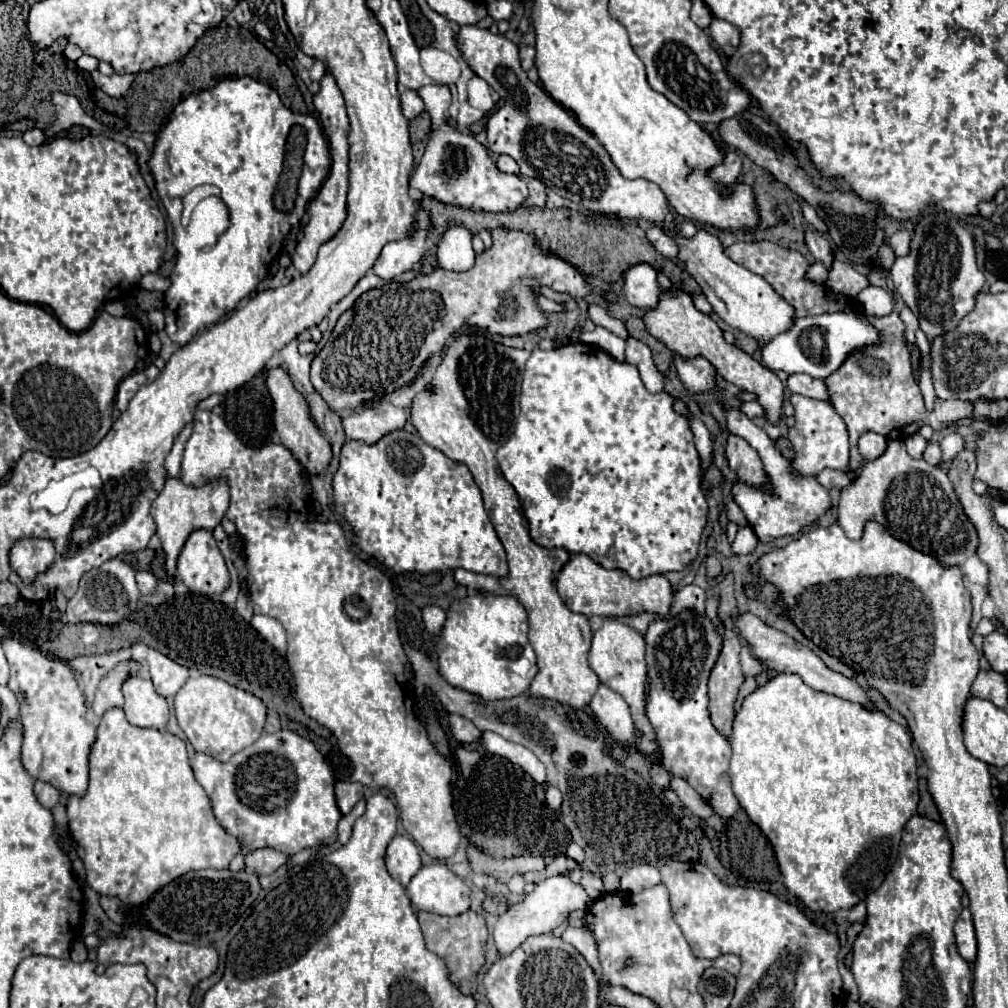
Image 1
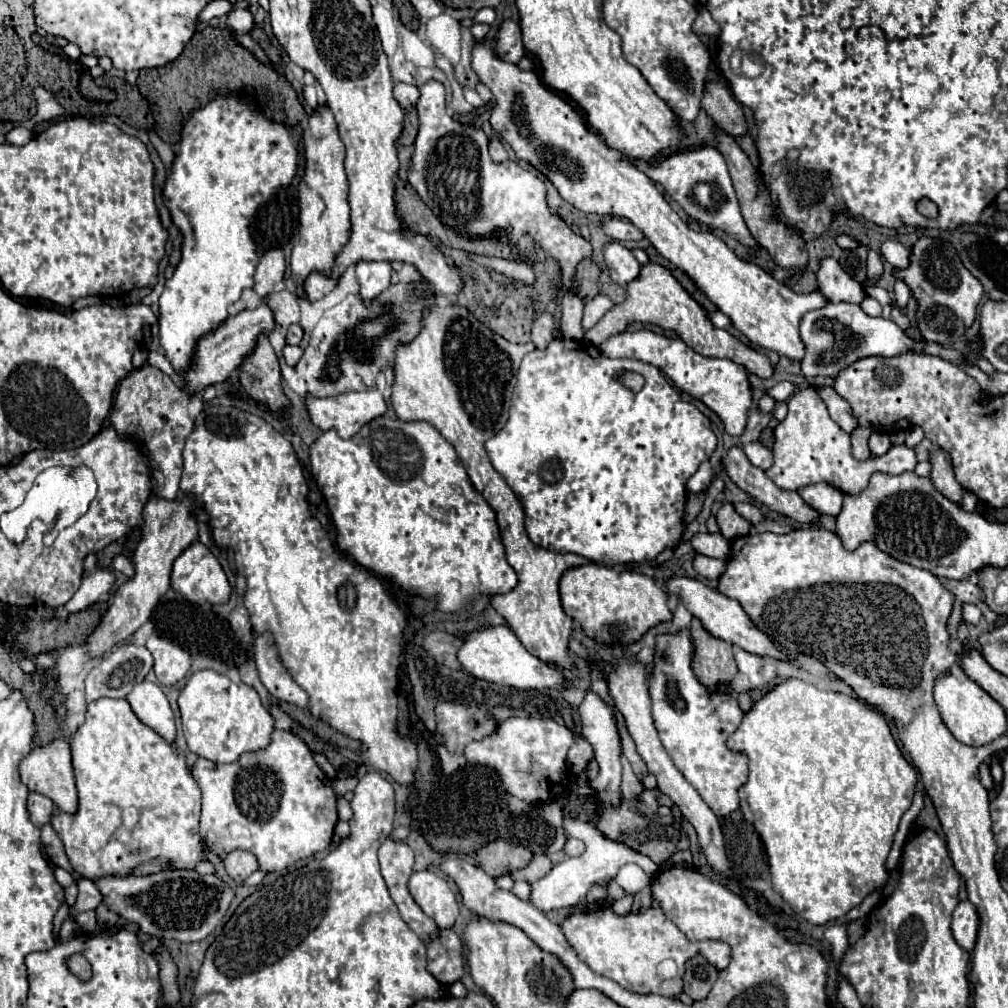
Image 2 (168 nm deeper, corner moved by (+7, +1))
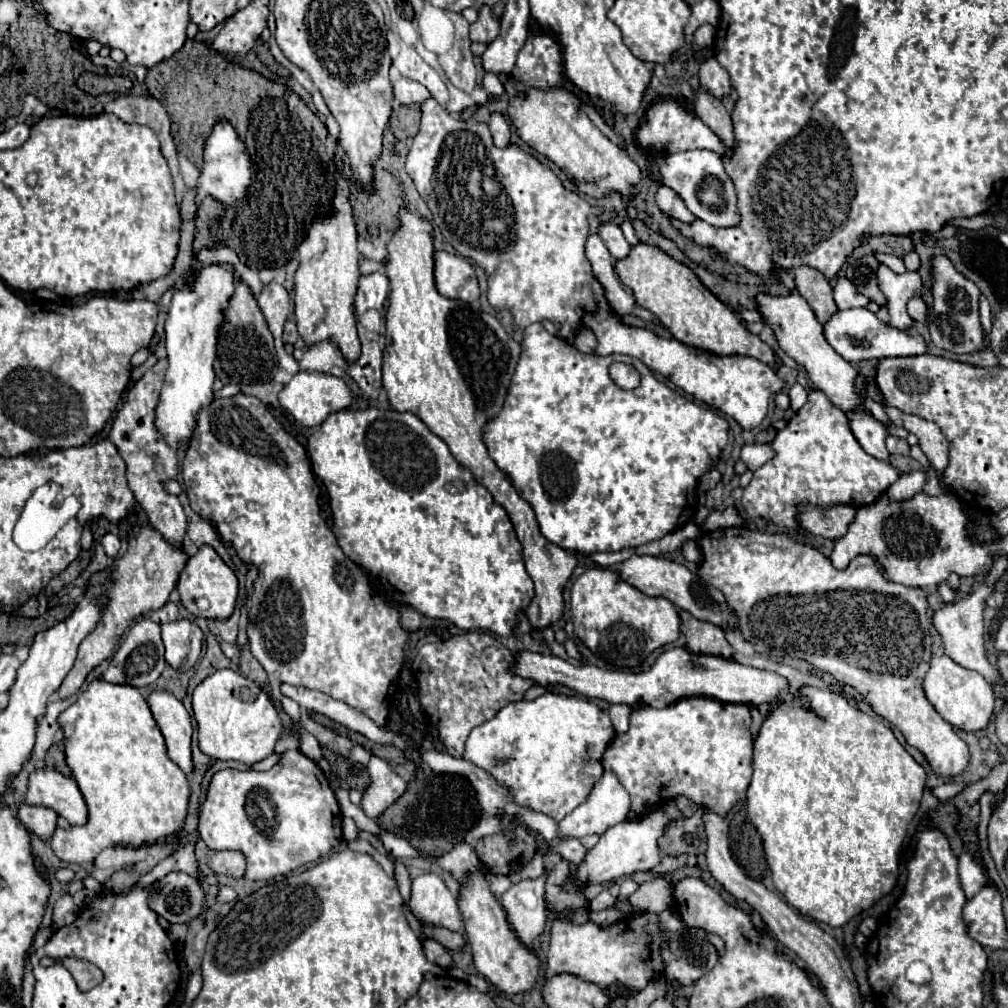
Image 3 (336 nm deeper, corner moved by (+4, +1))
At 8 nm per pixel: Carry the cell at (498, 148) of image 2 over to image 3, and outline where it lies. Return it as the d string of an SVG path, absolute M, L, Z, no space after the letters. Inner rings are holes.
M492 113L490 121L488 121L488 127L490 127L490 133L492 133L494 145L500 147L500 149L508 147L508 143L510 143L510 125L508 125L506 117L500 115L500 113Z

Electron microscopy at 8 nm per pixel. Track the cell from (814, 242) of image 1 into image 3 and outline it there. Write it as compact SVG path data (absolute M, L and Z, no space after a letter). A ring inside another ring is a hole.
M838 277L834 285L834 301L838 309L852 309L852 307L866 307L870 299L866 299L846 277Z

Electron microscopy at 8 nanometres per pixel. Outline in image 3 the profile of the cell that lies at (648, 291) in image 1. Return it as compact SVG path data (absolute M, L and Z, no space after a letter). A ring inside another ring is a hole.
M604 223L604 225L600 225L598 235L600 235L600 239L606 243L606 247L608 247L608 251L610 251L610 255L612 255L614 259L624 259L624 257L628 257L630 245L626 243L626 239L624 239L624 235L622 235L622 231L620 231L618 225L614 225L614 223Z

